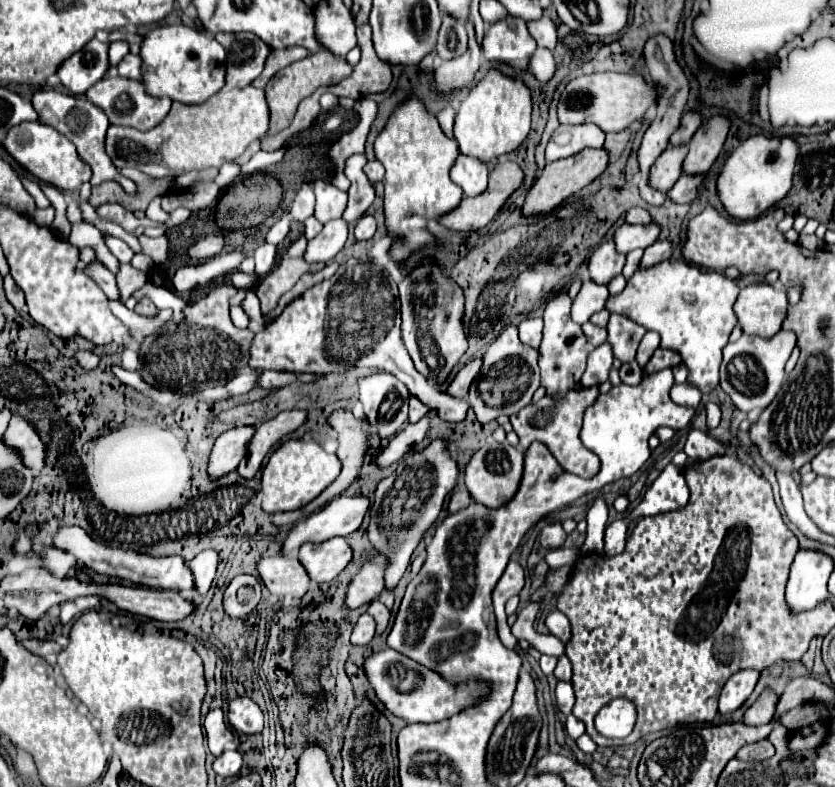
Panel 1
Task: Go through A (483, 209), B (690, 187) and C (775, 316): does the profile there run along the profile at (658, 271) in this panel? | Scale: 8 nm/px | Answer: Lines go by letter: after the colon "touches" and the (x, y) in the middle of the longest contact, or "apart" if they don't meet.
A: apart
B: apart
C: touches (734, 303)

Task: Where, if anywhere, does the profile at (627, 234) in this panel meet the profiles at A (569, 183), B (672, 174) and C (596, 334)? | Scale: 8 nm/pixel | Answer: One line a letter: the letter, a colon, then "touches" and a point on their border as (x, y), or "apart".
A: apart
B: apart
C: apart

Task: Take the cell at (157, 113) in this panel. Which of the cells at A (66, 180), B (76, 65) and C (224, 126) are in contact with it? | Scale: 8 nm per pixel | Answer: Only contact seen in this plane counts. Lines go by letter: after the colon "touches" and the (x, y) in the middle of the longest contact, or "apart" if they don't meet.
A: apart
B: touches (96, 83)
C: touches (145, 130)

